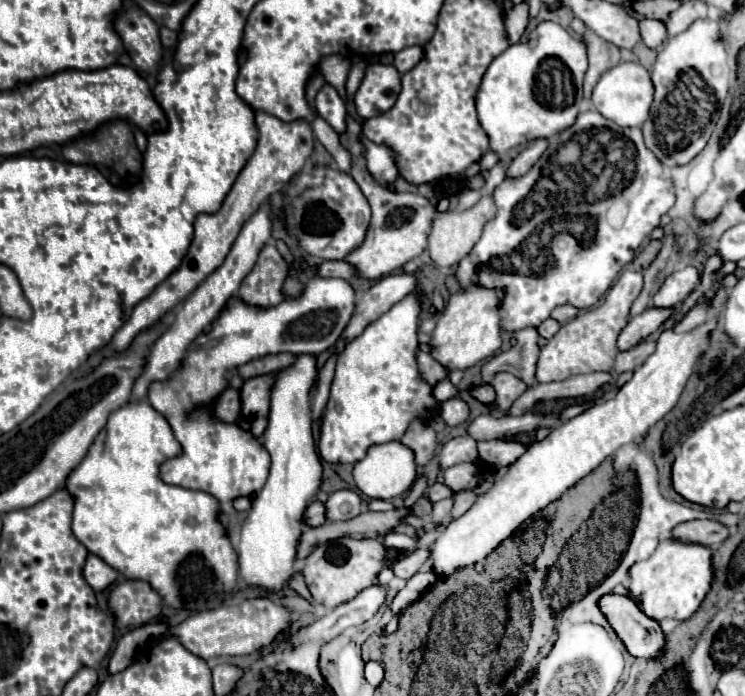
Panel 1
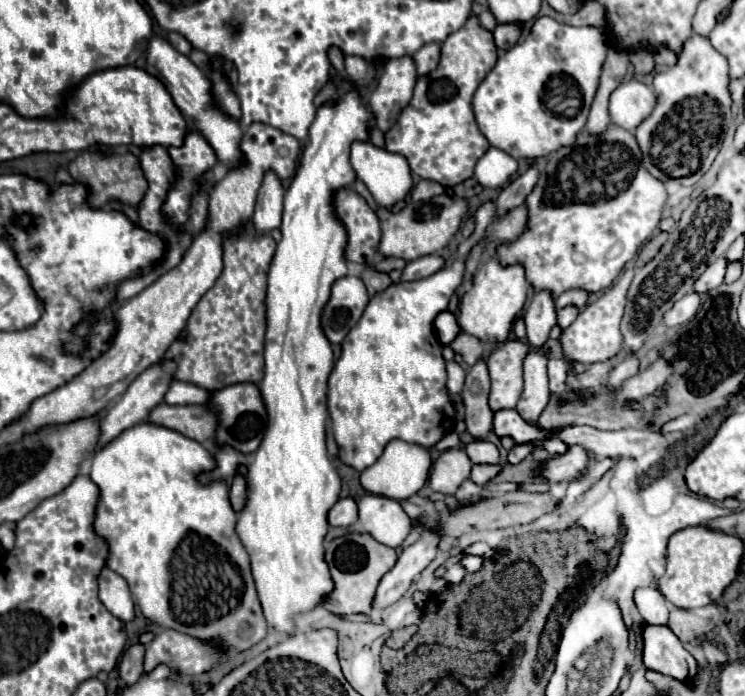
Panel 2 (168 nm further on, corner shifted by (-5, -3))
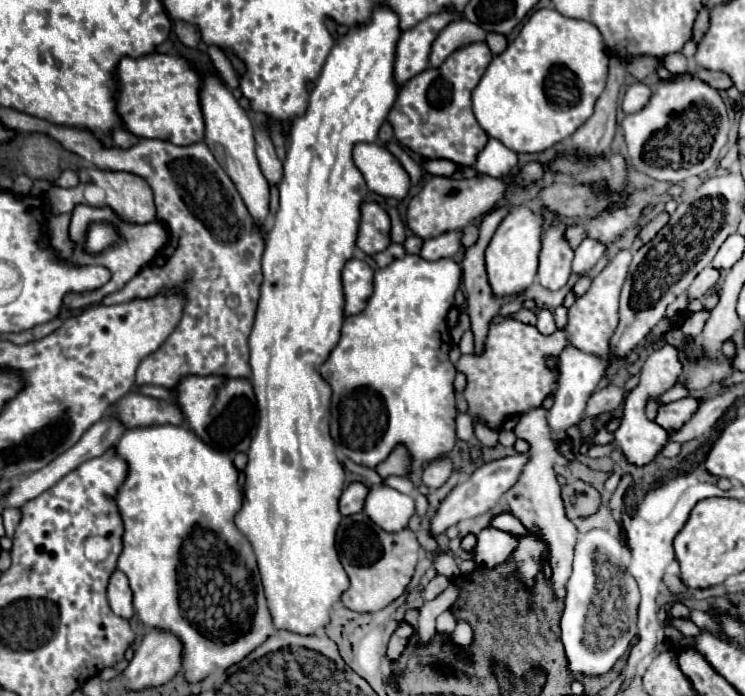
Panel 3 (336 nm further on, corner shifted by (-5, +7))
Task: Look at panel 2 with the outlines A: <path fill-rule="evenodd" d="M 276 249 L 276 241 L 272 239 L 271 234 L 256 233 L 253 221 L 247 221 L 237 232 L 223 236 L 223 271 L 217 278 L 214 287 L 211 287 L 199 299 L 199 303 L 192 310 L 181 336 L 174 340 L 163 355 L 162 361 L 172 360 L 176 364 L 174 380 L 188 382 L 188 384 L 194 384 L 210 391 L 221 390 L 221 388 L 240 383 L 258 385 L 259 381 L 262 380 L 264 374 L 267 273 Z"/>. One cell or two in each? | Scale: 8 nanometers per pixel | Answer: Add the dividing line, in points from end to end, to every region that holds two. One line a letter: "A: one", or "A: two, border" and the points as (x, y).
A: one

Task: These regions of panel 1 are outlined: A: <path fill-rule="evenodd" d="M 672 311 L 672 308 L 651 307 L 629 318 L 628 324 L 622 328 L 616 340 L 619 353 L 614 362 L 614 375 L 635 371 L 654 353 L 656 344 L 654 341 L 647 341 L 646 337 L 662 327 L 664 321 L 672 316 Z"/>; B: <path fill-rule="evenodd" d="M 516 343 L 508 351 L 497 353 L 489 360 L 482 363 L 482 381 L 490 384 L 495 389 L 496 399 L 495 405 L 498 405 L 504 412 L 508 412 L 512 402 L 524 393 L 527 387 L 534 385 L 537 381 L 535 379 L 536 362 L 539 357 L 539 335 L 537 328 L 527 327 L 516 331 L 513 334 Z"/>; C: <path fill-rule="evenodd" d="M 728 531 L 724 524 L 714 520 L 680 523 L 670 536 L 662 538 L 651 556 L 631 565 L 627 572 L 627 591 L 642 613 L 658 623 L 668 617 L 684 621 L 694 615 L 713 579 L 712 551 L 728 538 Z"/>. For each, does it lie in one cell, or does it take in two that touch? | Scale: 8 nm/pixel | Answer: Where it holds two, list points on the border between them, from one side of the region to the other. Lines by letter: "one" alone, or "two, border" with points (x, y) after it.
A: two, border (645, 340), (643, 339), (627, 350), (619, 352)
B: two, border (490, 383), (499, 372), (506, 371), (517, 376), (527, 386)
C: two, border (668, 537), (679, 539), (682, 542), (701, 543), (711, 551)

